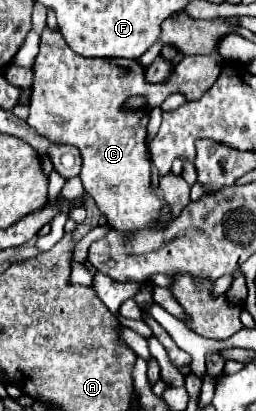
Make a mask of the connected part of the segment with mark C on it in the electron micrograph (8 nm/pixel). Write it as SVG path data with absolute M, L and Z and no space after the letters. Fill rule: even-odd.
M45 29L41 35L41 51L33 65L33 95L31 95L31 113L27 117L27 123L39 131L41 135L49 137L55 143L67 143L75 145L81 151L83 157L83 169L81 169L81 181L85 191L95 199L101 213L105 213L109 225L113 229L119 229L121 235L131 237L141 229L153 229L161 223L161 207L163 201L151 187L151 163L149 163L149 151L147 151L147 121L149 121L149 109L159 107L171 93L181 93L187 97L187 101L197 101L203 97L203 93L217 81L223 67L223 59L219 53L213 53L209 57L183 57L181 63L175 67L175 73L171 79L161 85L149 85L145 81L145 69L139 65L137 59L85 59L77 57L69 45L65 45L65 39L59 31ZM143 95L149 101L149 109L139 111L125 111L123 103L133 97Z

